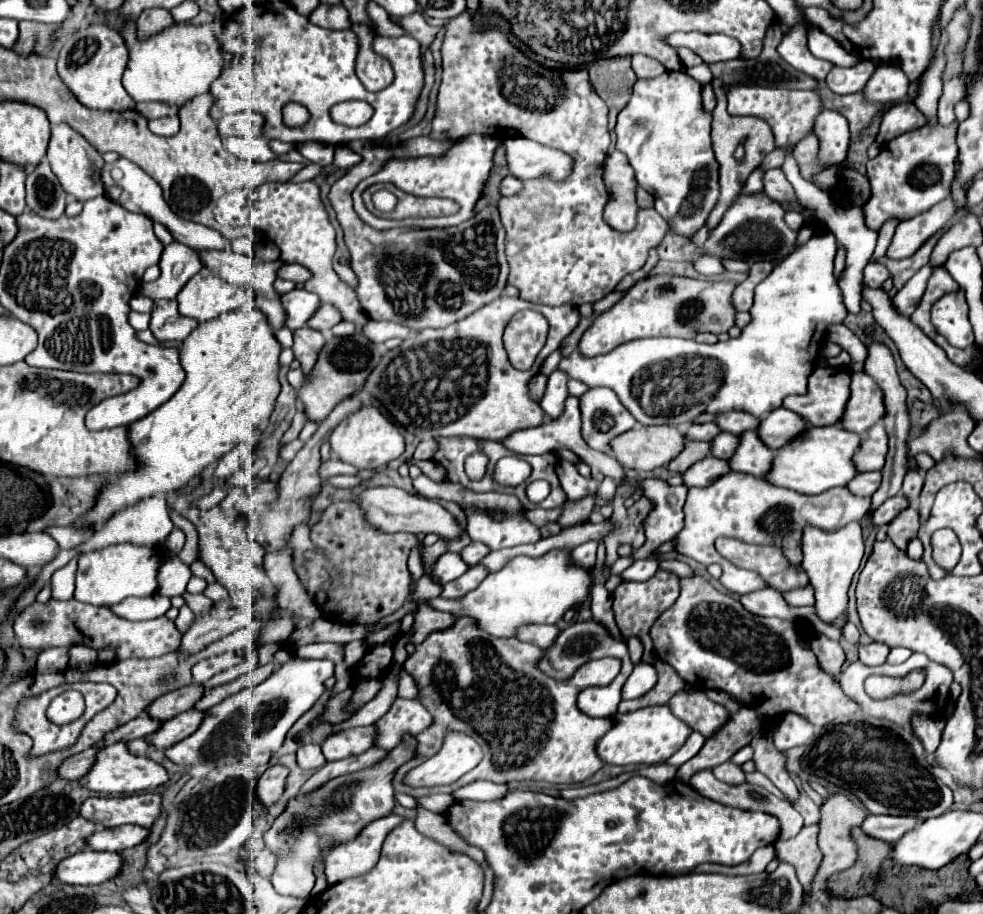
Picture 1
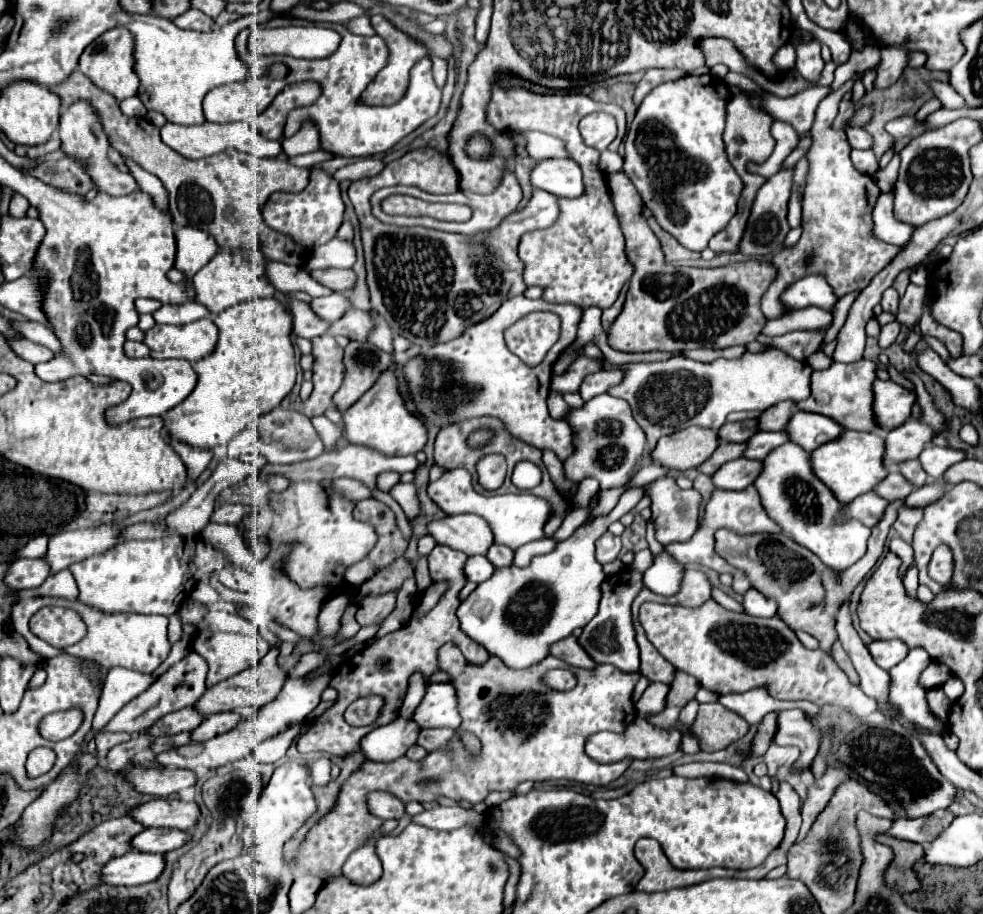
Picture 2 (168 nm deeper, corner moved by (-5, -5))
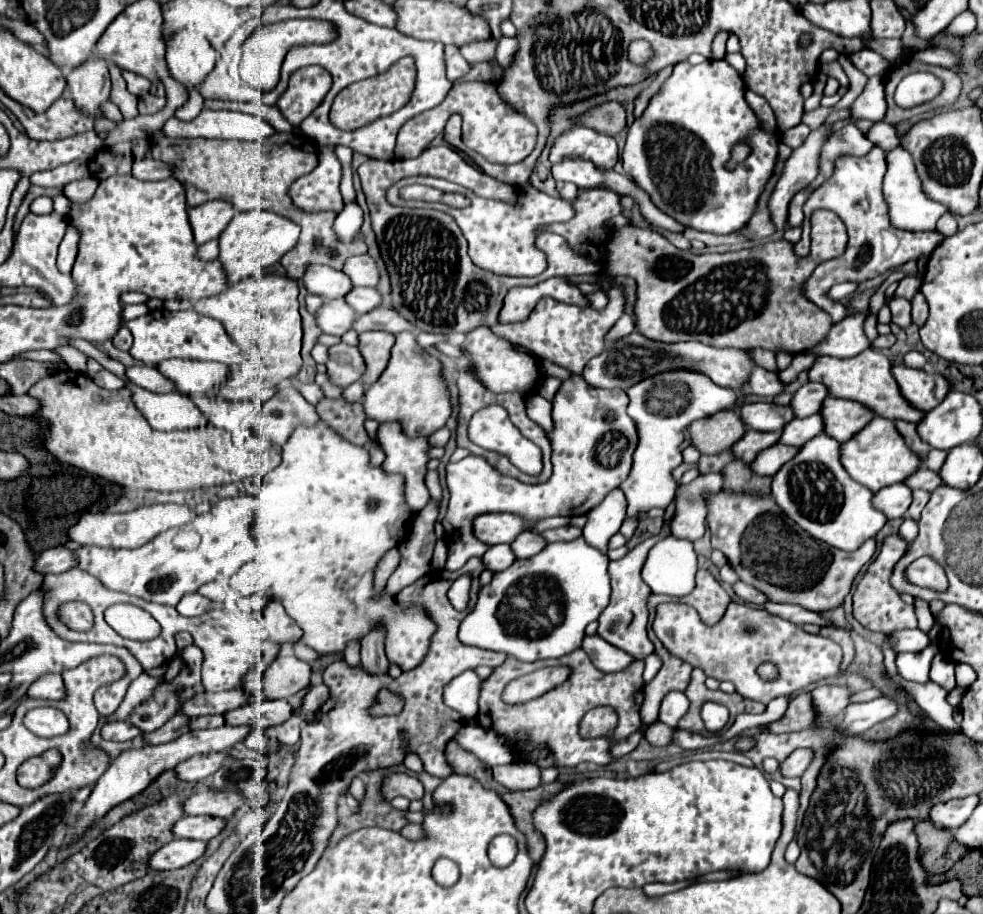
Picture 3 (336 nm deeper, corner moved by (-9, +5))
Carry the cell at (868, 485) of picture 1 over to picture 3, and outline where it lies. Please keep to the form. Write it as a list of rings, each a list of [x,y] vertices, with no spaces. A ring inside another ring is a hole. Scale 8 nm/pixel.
[[[922,468],[922,470],[918,470],[914,476],[910,476],[904,484],[906,484],[906,486],[910,486],[912,490],[922,488],[922,490],[934,492],[936,488],[944,486],[944,480],[940,478],[940,474],[936,474],[936,472],[932,472],[932,470],[928,470],[928,468]]]

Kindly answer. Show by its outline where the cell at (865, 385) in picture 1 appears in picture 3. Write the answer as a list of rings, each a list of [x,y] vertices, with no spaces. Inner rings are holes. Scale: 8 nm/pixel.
[[[894,366],[892,374],[898,380],[902,396],[922,412],[936,408],[950,390],[950,382],[942,374],[930,374],[908,366]]]

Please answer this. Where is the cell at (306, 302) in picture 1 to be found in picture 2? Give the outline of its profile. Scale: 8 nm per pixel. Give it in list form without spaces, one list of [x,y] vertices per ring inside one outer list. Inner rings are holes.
[[[332,292],[330,296],[324,296],[324,298],[312,298],[310,308],[316,310],[316,316],[320,316],[322,320],[334,322],[344,314],[344,310],[350,308],[350,302],[342,294]]]

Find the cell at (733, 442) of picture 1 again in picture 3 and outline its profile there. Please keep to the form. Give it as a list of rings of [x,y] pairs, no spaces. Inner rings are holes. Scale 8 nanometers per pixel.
[[[814,414],[808,418],[796,418],[782,430],[782,444],[790,446],[802,446],[804,442],[812,440],[814,436],[824,434],[824,418],[822,414]]]

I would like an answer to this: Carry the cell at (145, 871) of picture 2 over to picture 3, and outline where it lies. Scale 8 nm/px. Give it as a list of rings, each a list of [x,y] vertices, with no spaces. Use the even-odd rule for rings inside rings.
[[[174,840],[162,846],[152,858],[150,866],[152,870],[176,870],[192,864],[194,860],[202,858],[208,848],[208,842],[196,842],[196,840]]]

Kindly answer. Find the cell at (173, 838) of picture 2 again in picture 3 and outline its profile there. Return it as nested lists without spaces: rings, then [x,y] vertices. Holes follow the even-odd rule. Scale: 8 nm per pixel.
[[[184,816],[174,824],[174,834],[178,838],[192,838],[192,840],[212,840],[218,836],[224,826],[228,824],[226,818],[212,818],[212,816]]]

